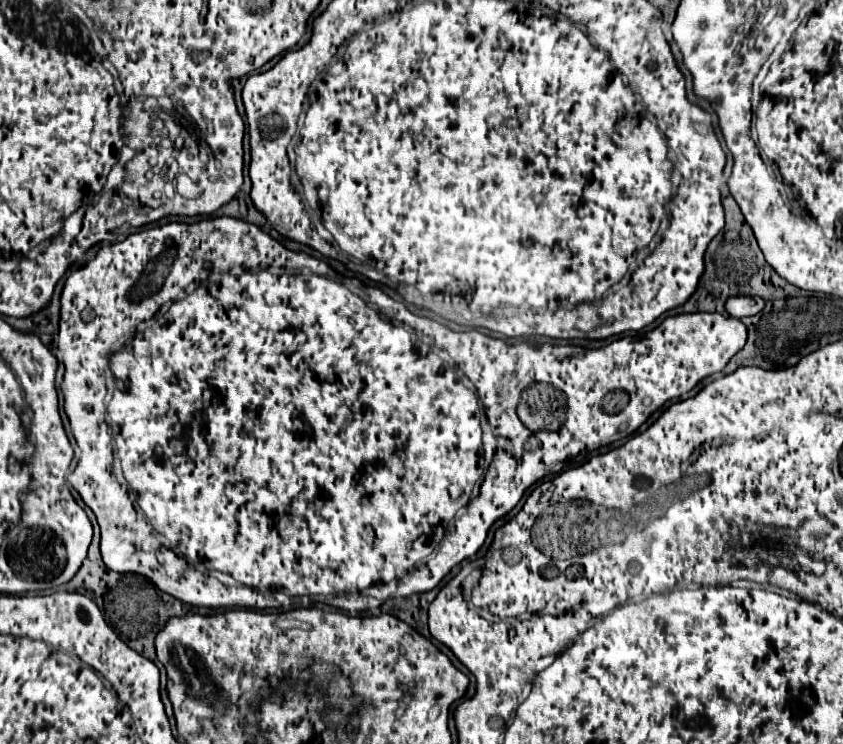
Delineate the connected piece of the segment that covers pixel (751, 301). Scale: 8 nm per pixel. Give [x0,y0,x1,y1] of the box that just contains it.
[725,295,763,317]

